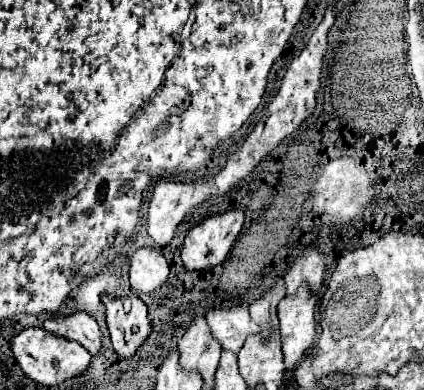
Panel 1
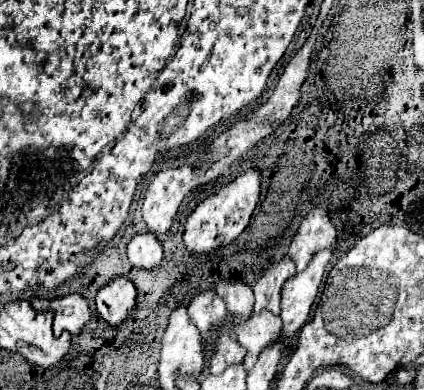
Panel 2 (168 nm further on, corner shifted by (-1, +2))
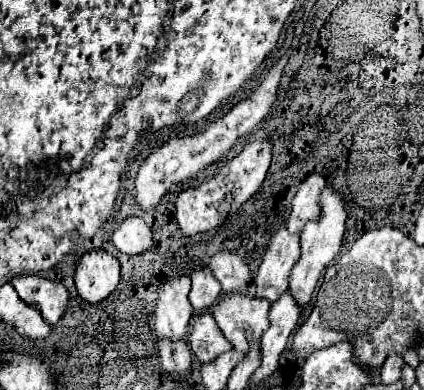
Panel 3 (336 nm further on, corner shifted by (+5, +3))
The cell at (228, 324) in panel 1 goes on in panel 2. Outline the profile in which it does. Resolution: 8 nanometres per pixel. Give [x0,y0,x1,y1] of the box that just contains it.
[216,282,254,318]

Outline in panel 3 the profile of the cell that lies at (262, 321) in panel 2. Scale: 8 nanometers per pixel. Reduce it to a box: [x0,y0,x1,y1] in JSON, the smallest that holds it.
[212,293,270,353]

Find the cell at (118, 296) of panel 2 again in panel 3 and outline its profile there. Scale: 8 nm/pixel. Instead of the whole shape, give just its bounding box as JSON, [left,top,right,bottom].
[74,249,120,303]

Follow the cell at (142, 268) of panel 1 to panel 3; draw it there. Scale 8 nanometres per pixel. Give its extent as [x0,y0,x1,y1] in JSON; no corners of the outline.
[112,217,152,253]

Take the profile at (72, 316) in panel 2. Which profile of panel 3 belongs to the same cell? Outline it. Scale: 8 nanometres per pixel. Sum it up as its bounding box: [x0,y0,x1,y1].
[10,275,68,325]

